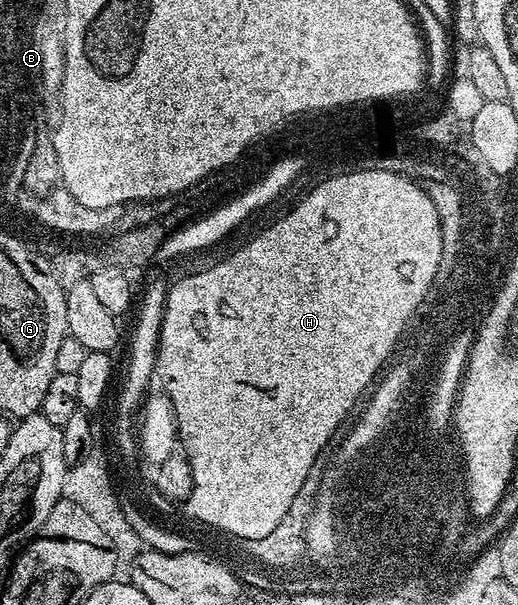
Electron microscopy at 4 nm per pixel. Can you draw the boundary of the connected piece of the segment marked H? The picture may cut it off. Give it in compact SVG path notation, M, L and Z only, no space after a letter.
M385 170L335 176L308 190L307 196L288 215L269 224L260 235L253 236L228 259L215 261L215 271L201 273L199 279L187 279L183 287L176 286L174 293L166 297L159 337L163 352L161 381L167 382L169 388L175 427L185 437L186 445L191 447L193 481L197 486L194 508L199 516L212 519L218 527L231 527L238 535L264 535L265 529L271 526L284 526L283 518L290 513L295 498L302 493L315 462L320 462L332 437L348 422L347 414L356 410L355 402L368 394L377 376L396 354L400 345L395 342L395 335L399 335L403 319L411 315L411 307L419 303L419 295L427 291L427 283L431 283L431 275L435 275L435 263L439 263L439 223L435 223L435 211L431 211L424 188L414 178L406 175L406 179L395 171Z

